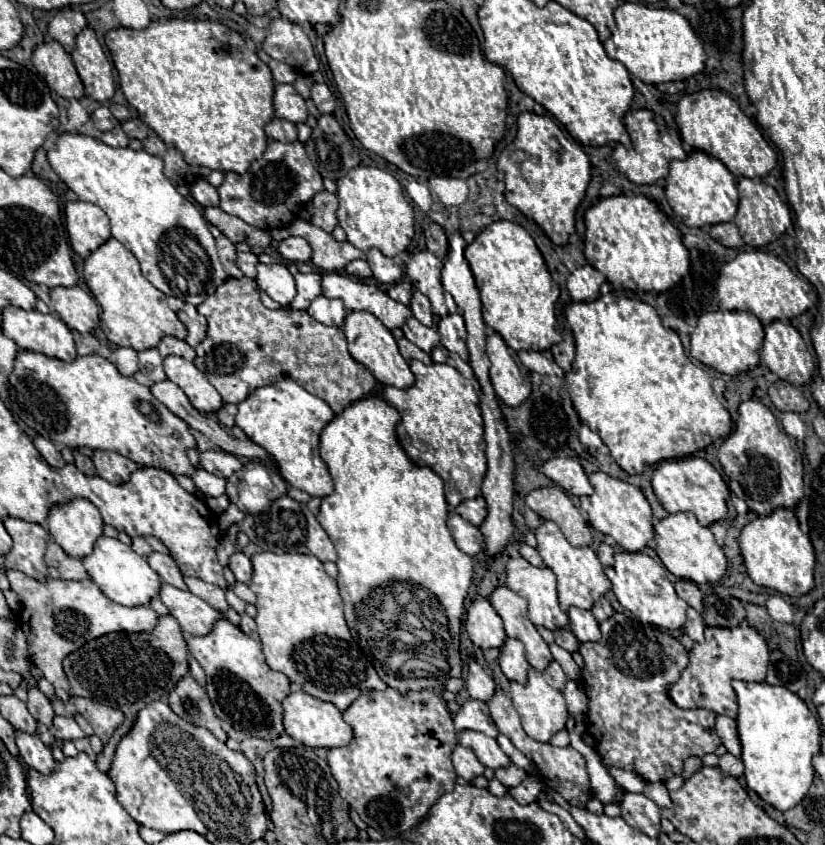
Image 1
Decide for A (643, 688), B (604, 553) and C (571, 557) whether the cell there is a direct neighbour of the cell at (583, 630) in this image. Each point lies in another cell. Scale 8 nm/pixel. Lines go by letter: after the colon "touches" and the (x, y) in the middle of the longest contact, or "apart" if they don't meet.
A: touches (600, 636)
B: apart
C: touches (579, 607)

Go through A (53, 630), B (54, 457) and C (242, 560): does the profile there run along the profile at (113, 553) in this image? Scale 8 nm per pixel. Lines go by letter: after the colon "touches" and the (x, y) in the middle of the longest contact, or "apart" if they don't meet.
A: touches (113, 600)
B: apart
C: apart

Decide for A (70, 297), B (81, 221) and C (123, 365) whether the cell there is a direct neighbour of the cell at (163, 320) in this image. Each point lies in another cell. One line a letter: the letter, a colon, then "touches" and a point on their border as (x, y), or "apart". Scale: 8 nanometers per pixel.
A: touches (96, 302)
B: touches (97, 248)
C: touches (127, 347)

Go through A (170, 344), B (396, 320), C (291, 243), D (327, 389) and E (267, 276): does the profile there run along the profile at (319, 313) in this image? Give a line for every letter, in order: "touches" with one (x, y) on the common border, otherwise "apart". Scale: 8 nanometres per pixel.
A: apart
B: touches (336, 298)
C: apart
D: touches (321, 322)
E: apart

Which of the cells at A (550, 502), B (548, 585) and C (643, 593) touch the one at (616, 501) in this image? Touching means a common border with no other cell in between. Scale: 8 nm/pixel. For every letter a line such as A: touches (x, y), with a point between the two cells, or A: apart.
A: touches (585, 516)
B: apart
C: touches (628, 550)

